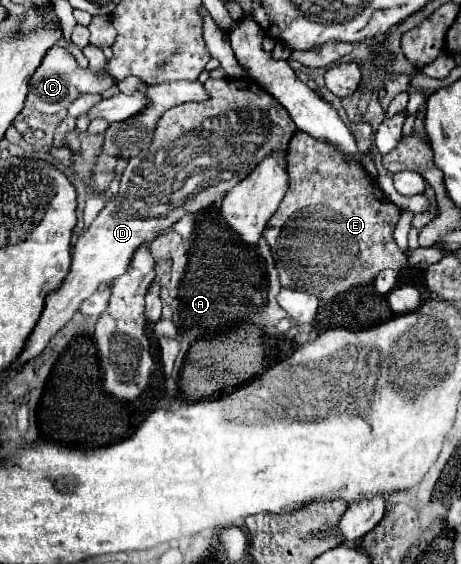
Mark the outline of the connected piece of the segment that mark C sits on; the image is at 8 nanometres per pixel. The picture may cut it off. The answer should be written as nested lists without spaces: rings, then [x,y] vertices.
[[[52,46],[42,64],[38,66],[36,74],[30,78],[30,90],[26,96],[26,106],[42,112],[42,114],[56,114],[64,108],[68,108],[72,104],[72,100],[76,100],[80,94],[102,94],[104,90],[108,90],[114,84],[114,80],[110,76],[94,76],[90,68],[80,68],[78,62],[74,60],[74,56],[66,54],[66,50],[62,46]]]

